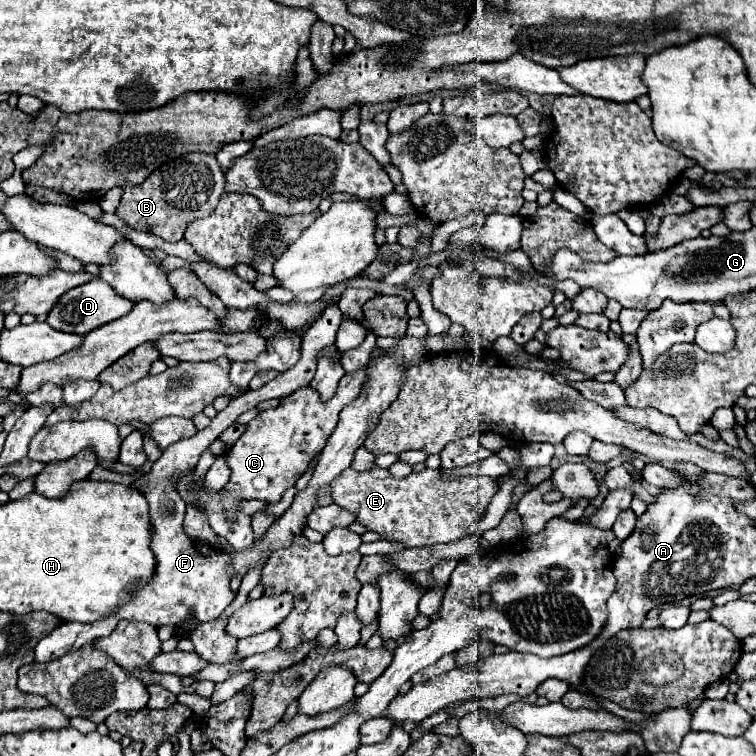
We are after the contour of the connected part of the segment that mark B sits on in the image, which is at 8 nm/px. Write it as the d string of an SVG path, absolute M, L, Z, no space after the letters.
M189 152L151 172L143 184L125 184L121 204L115 214L135 230L155 234L167 242L179 242L193 220L209 216L215 210L215 204L225 192L223 188L225 174L217 158L213 154Z

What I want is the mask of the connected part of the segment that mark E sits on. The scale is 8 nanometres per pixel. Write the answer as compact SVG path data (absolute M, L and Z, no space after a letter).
M353 468L343 470L333 482L333 500L337 506L357 514L367 530L377 532L381 540L399 542L403 548L447 544L461 540L467 528L475 524L487 510L493 494L497 492L495 478L469 476L451 480L441 470L423 470L409 474L407 478L393 478L389 470L373 468L367 472L355 472Z

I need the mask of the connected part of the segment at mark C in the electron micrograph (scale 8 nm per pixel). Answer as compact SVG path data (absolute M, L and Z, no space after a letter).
M367 368L345 374L329 404L323 404L313 388L301 388L299 392L285 396L275 408L259 412L225 454L227 466L231 468L225 490L235 492L241 500L261 500L265 504L279 502L283 492L307 472L313 458L325 448L327 438L339 422L339 412L359 396L365 376Z

